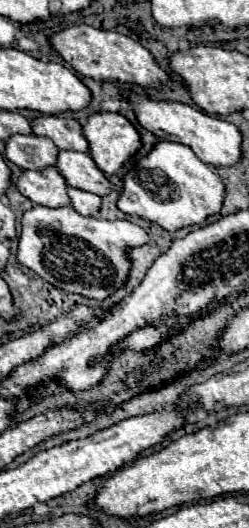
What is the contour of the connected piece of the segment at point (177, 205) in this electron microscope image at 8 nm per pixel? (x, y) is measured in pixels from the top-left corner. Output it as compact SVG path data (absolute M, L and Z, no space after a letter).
M158 140L154 148L138 160L138 164L124 176L118 208L124 214L136 214L166 230L202 224L210 214L216 214L224 200L222 178L204 164L186 144Z

